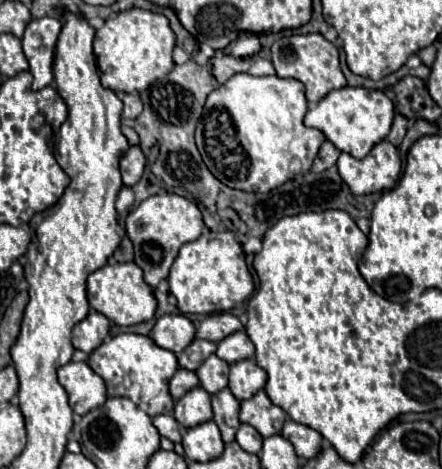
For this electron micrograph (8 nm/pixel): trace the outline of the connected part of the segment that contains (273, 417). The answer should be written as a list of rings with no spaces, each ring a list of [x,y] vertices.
[[[259,390],[253,398],[241,402],[239,420],[245,424],[251,424],[253,428],[257,428],[257,432],[263,438],[267,438],[281,432],[287,420],[287,414],[269,400],[265,390]]]

